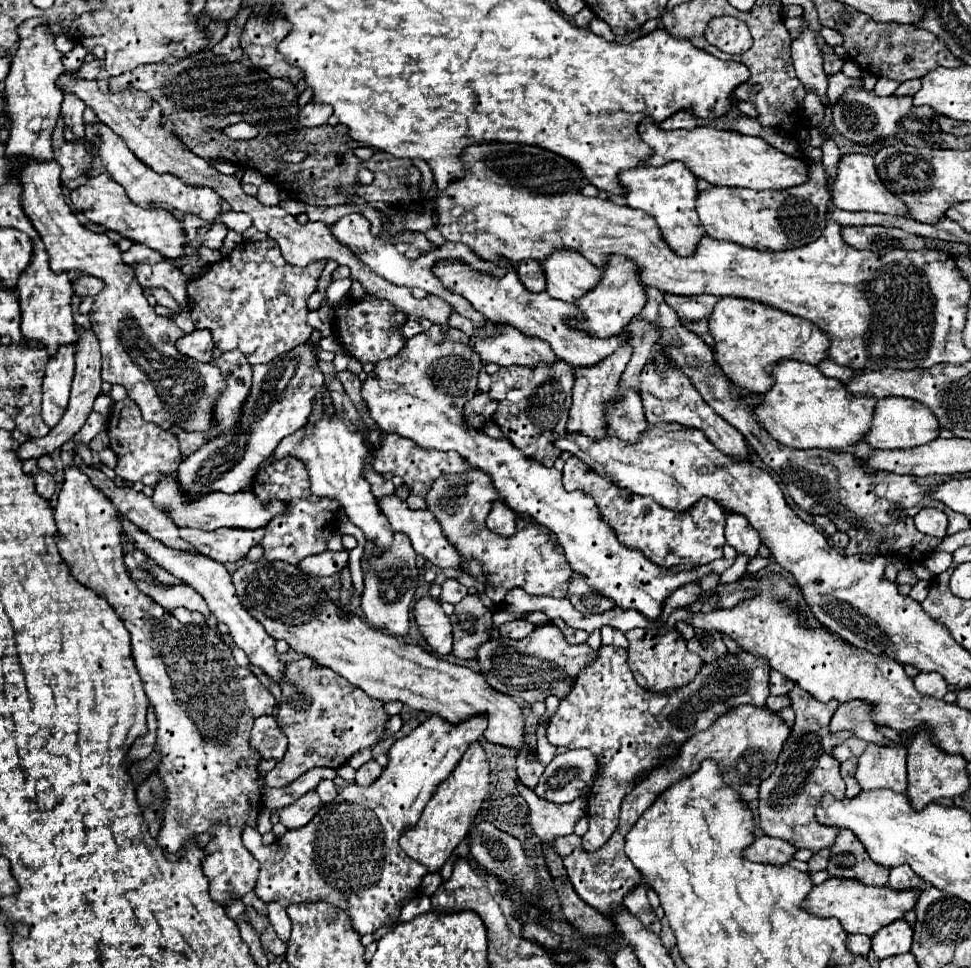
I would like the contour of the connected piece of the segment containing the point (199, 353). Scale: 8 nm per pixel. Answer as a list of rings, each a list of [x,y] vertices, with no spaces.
[[[197,329],[185,337],[179,339],[177,349],[197,361],[211,361],[211,351],[213,351],[213,339],[211,339],[211,331],[207,329]]]

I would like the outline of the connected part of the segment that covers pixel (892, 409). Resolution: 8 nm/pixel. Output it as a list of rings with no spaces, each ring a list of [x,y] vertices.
[[[885,397],[877,401],[875,415],[873,415],[873,427],[867,433],[865,443],[873,445],[875,449],[913,449],[913,447],[929,443],[931,439],[937,439],[939,431],[941,427],[937,423],[937,417],[923,403],[905,399],[905,397]]]

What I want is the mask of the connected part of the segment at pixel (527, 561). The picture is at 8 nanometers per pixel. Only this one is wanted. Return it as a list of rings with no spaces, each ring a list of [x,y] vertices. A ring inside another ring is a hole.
[[[467,469],[455,475],[441,475],[429,489],[425,503],[439,521],[447,541],[455,545],[459,555],[465,561],[477,559],[481,563],[487,579],[485,593],[493,605],[503,605],[507,591],[515,587],[529,595],[547,595],[557,599],[567,597],[567,579],[571,577],[571,569],[567,567],[561,547],[549,539],[545,526],[519,518],[516,533],[511,537],[491,533],[485,527],[489,509],[497,499],[499,495],[495,487],[491,487],[491,477],[479,469]]]

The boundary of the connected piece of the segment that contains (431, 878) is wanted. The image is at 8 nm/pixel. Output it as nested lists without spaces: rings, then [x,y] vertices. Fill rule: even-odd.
[[[429,873],[425,879],[423,879],[423,883],[421,883],[421,891],[425,893],[425,895],[433,895],[437,889],[439,889],[439,885],[443,883],[443,877],[441,877],[441,873]]]

